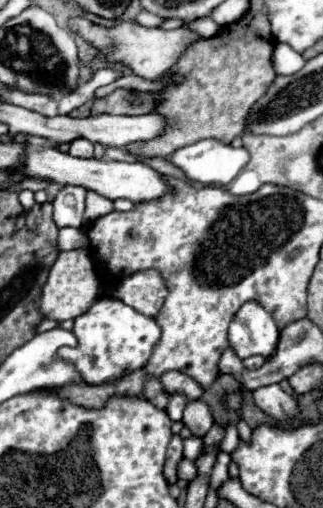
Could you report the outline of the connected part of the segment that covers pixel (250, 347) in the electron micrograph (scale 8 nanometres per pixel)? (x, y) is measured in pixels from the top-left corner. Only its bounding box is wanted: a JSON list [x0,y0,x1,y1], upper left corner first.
[229,302,279,360]

